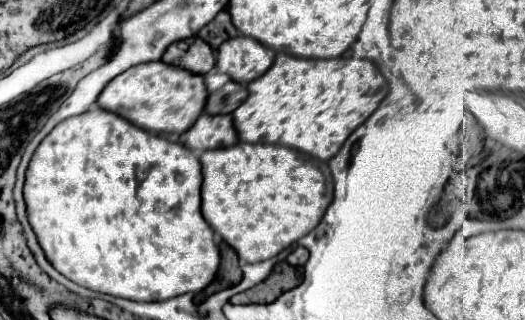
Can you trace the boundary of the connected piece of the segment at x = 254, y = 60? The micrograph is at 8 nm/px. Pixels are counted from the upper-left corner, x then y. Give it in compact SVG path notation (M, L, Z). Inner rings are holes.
M245 35L227 39L227 43L223 43L223 47L217 51L217 71L227 73L237 83L251 83L253 79L261 77L275 59L273 49Z

